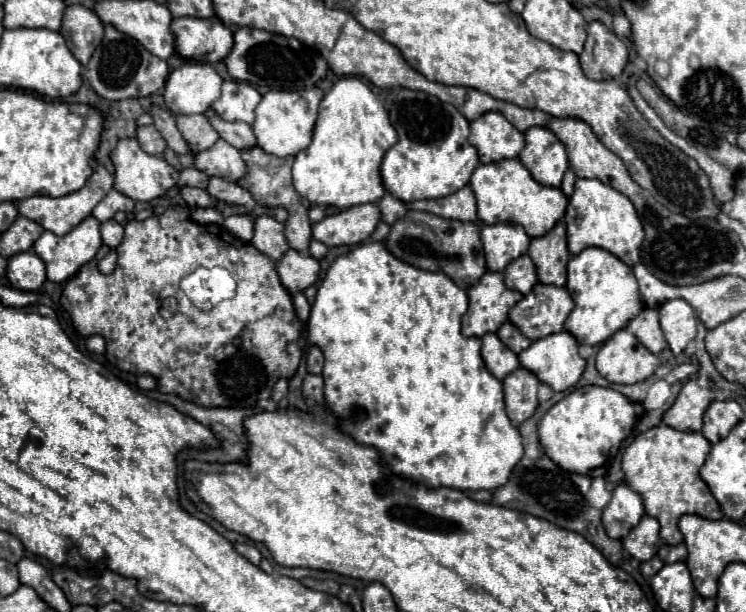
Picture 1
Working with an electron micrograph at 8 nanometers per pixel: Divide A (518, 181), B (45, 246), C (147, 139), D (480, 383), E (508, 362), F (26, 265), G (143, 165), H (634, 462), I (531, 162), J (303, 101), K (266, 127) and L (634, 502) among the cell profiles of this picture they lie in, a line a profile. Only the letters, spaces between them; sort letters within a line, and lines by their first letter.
A
B
C
D
E
F
G
H
I
J K
L

